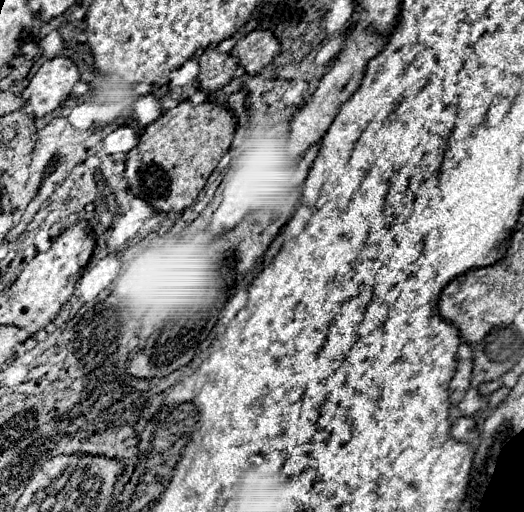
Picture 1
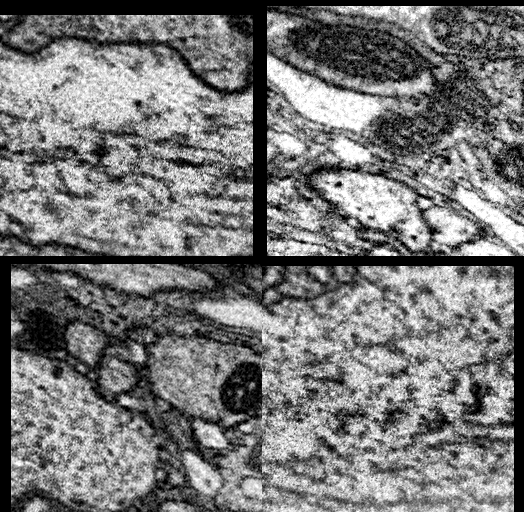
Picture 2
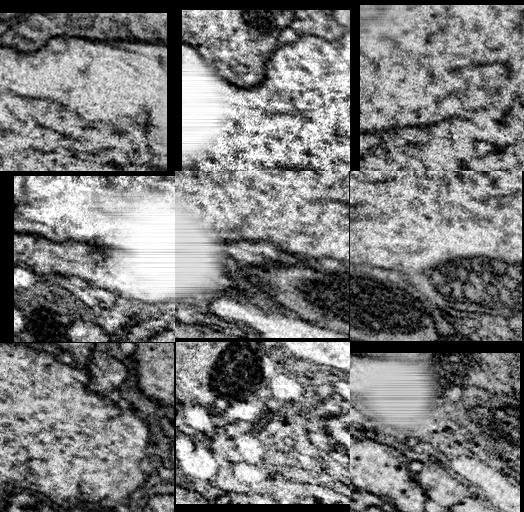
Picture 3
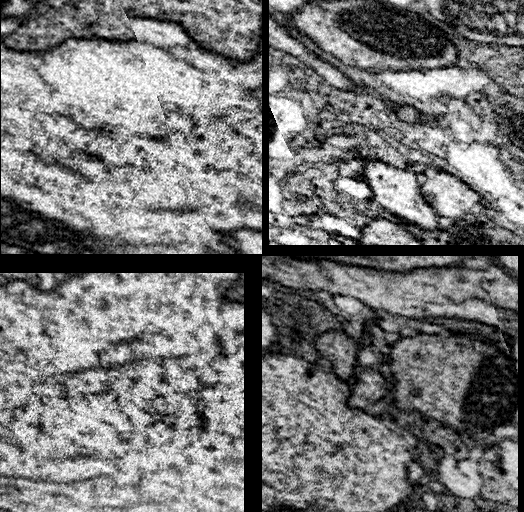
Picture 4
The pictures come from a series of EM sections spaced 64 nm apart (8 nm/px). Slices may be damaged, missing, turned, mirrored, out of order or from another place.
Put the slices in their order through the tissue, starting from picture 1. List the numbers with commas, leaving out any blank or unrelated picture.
1, 2, 3, 4

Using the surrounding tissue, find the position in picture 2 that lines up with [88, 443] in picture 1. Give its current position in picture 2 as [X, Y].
[503, 102]

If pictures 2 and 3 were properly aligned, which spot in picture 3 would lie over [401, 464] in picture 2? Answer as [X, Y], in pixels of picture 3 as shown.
[409, 197]

